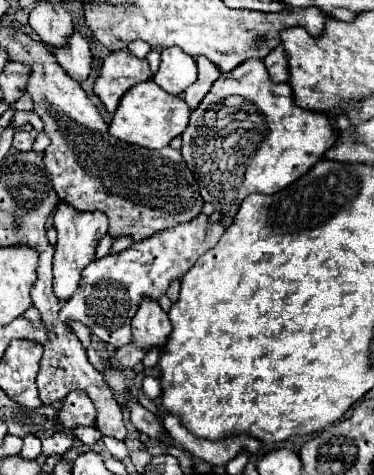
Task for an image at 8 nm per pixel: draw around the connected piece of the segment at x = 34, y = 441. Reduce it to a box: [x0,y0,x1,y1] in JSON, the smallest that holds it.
[21,435,41,459]

